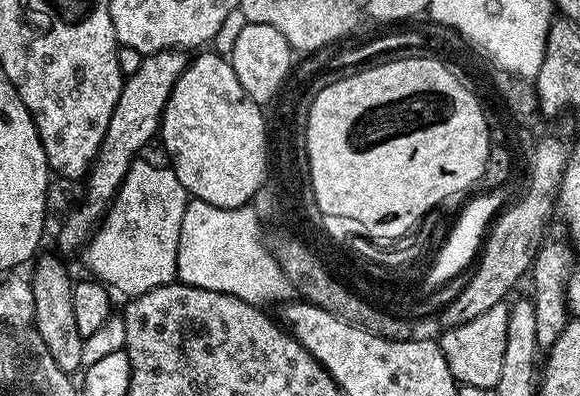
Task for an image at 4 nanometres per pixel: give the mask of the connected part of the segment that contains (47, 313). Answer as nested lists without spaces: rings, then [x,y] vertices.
[[[39,254],[33,264],[33,267],[35,266],[34,275],[31,274],[29,276],[32,297],[36,301],[32,327],[33,330],[40,333],[40,337],[44,337],[44,343],[48,345],[48,350],[52,353],[53,360],[56,361],[57,365],[60,365],[62,372],[65,375],[73,376],[83,370],[83,338],[80,329],[76,329],[76,316],[74,316],[72,310],[72,289],[74,288],[75,280],[73,278],[70,279],[65,265],[61,263],[63,260],[57,254],[54,255]]]

